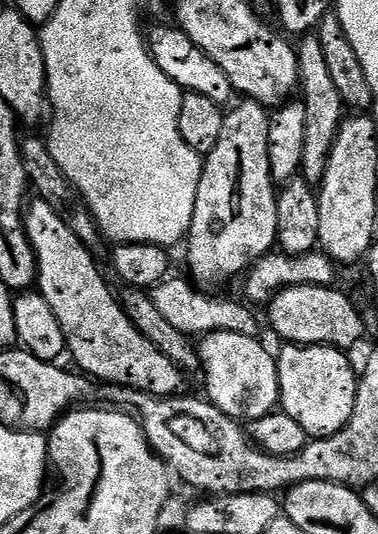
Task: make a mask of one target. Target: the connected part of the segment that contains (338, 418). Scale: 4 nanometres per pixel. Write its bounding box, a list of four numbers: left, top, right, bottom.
[277,343,359,439]

